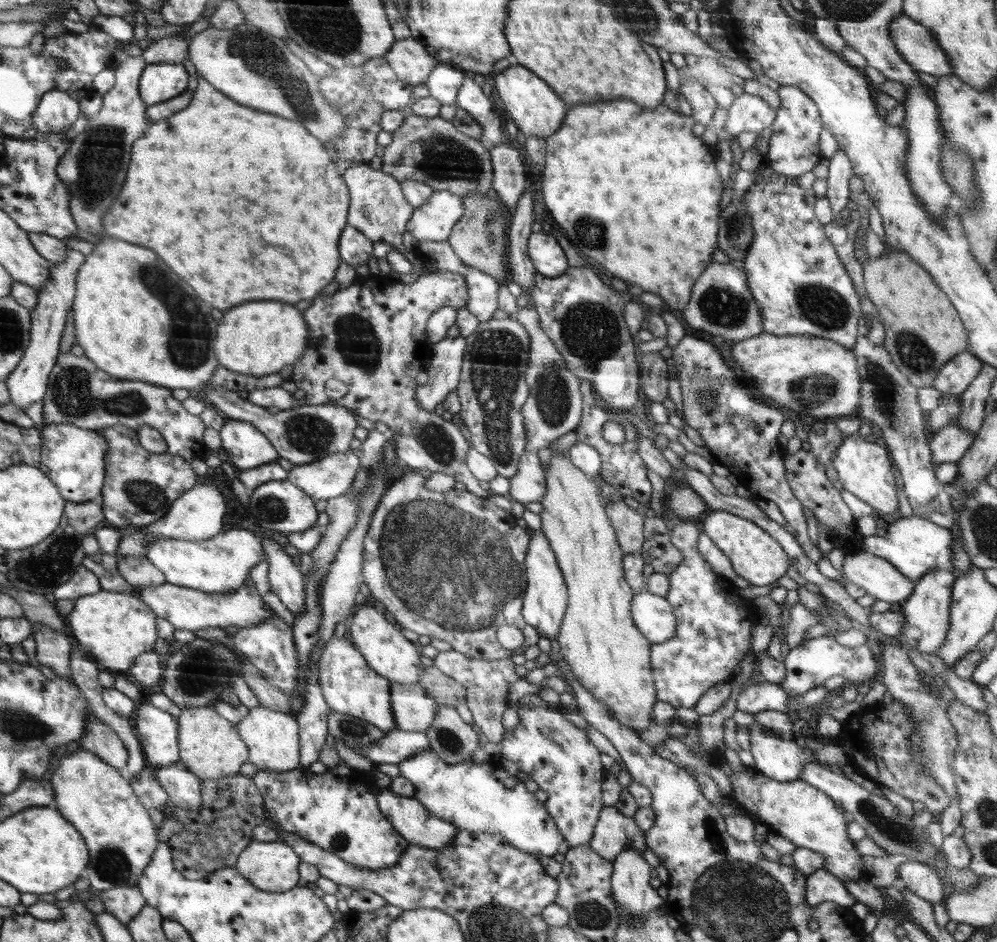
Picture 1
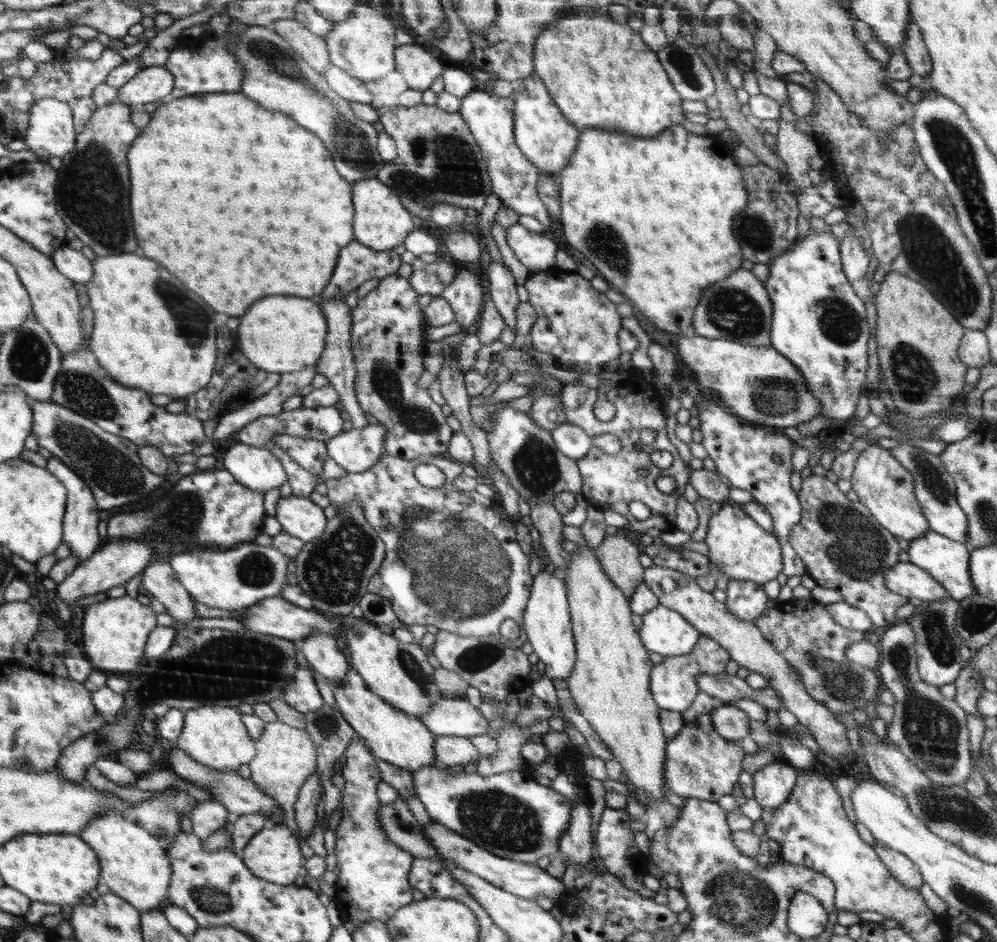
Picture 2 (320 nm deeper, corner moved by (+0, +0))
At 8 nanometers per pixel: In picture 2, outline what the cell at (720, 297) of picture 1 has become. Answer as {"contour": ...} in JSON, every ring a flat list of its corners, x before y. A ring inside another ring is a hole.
{"contour":[[740,267,704,290,692,317,692,334,709,339,730,339,746,346,771,346,772,301,764,283,752,271]]}

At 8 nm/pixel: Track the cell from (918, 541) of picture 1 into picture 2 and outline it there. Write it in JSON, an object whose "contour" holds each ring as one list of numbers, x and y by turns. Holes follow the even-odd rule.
{"contour":[[928,528,928,533,924,537,910,541,908,550,910,563,922,570,926,570,932,578,936,579,948,592,951,598,960,600,965,596,975,594,969,570,969,550,963,543,952,541,942,534]]}

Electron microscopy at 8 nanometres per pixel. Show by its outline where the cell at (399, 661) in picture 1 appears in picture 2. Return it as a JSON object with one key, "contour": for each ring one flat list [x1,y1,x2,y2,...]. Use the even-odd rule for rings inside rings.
{"contour":[[352,619,347,627,347,655,350,664,364,677,370,692,377,693,388,704,414,717,427,714,442,700,438,684,432,682,434,668,426,662,426,652,418,644,400,644,392,634,382,634,378,628,360,619]]}

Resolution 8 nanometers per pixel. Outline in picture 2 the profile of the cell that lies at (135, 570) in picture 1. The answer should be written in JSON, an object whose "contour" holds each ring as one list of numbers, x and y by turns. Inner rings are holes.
{"contour":[[166,559,150,564,141,574,141,591,158,599,175,622,185,623,197,617,195,600]]}

